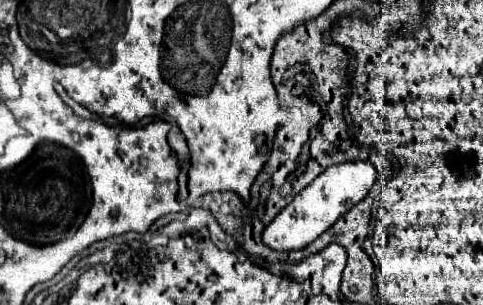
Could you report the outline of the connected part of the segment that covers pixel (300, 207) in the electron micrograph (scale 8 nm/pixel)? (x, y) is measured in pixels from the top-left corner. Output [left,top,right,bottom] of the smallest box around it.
[262,160,378,250]

